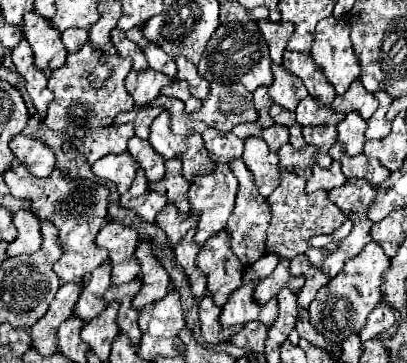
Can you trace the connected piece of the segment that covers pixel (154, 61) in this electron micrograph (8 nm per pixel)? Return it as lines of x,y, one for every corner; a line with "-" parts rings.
137,27
137,29
131,29
129,33
125,33
125,37
141,47
141,51
143,51
143,55
145,55
145,59
147,59
147,63
149,63
149,67
151,67
153,71
161,71
161,73
165,73
165,75
171,77
171,79
177,77
175,59
169,57
159,45
153,45
153,43
145,41
145,39
141,37
141,29
139,29
139,27

